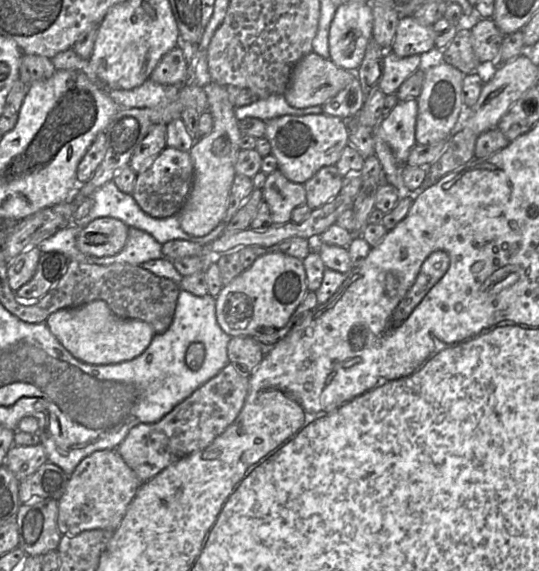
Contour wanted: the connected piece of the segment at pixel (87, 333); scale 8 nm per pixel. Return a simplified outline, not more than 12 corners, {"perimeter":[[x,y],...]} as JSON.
{"perimeter":[[103,300],[45,323],[76,359],[131,360],[156,334]]}

